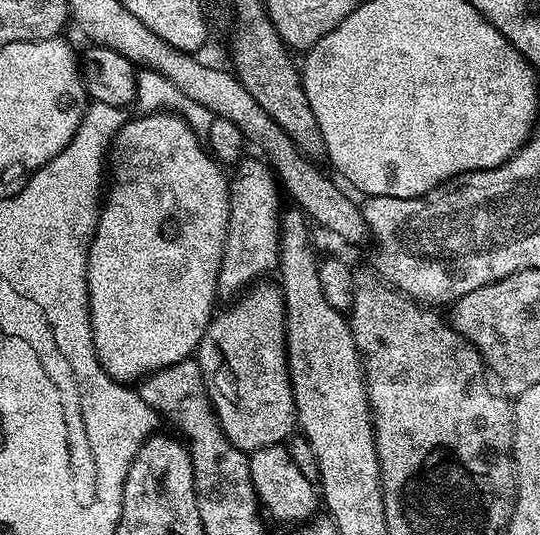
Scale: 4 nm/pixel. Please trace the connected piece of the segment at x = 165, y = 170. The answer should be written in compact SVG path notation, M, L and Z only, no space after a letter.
M161 110L146 112L135 120L127 119L122 129L114 135L108 149L108 168L114 171L114 184L104 196L104 203L98 213L98 225L94 237L90 240L90 253L86 267L86 285L92 301L90 310L90 333L96 350L96 358L100 366L113 380L138 382L152 375L156 370L164 370L181 360L189 360L198 351L198 343L202 340L204 330L215 315L218 300L218 275L220 262L224 254L226 241L226 223L228 222L228 176L217 160L204 147L200 137L188 126L181 114Z

